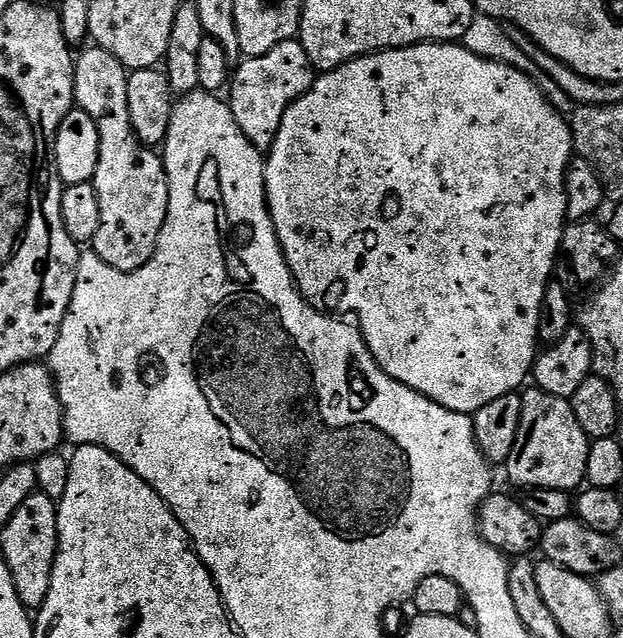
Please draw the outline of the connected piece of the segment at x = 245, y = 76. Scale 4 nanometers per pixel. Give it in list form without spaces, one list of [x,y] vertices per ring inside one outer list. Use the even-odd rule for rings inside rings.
[[[297,38],[279,42],[275,50],[267,50],[267,54],[262,56],[242,59],[236,65],[227,88],[227,103],[231,114],[235,114],[235,122],[239,122],[239,130],[247,134],[256,148],[269,149],[275,142],[275,134],[279,134],[283,114],[287,114],[291,105],[309,92],[314,79],[313,63],[307,58],[307,50],[303,50]]]

